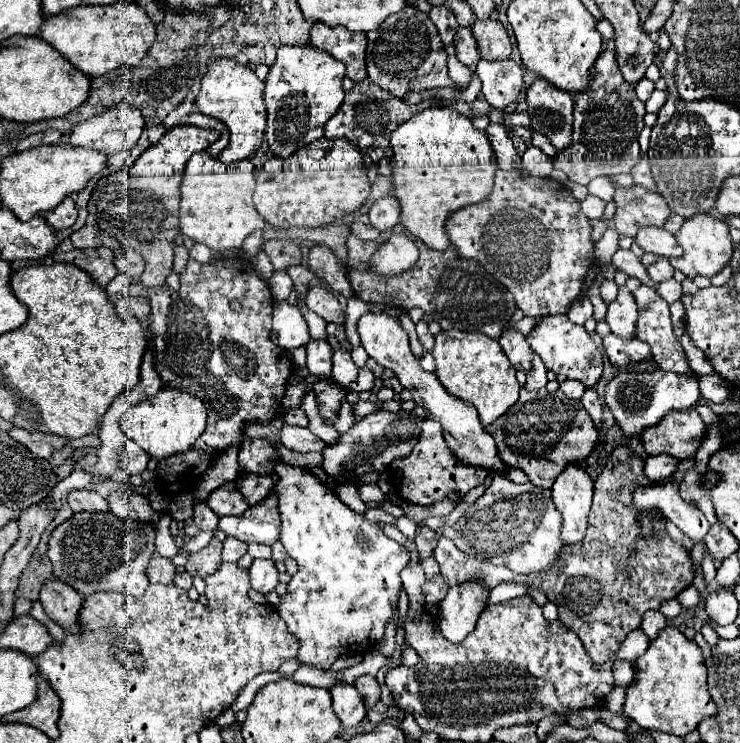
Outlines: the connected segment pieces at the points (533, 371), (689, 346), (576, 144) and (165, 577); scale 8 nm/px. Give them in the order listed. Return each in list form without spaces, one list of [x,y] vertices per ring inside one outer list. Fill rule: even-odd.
[[[533,353],[533,359],[531,359],[531,369],[527,373],[527,383],[525,387],[531,389],[531,391],[537,391],[537,389],[543,389],[547,385],[547,367],[543,365],[541,357],[537,353]]]
[[[687,333],[682,335],[680,341],[689,359],[689,365],[696,374],[705,376],[715,373],[709,359],[707,359],[701,349],[695,346]]]
[[[605,49],[595,65],[593,81],[589,91],[575,95],[575,123],[573,123],[573,145],[561,151],[553,165],[567,173],[573,183],[587,185],[599,175],[629,173],[631,167],[641,159],[639,133],[643,125],[645,105],[637,99],[633,85],[625,83],[613,49]]]
[[[155,553],[149,561],[147,577],[149,577],[151,583],[173,583],[175,565],[171,563],[171,559],[165,559],[159,553]]]

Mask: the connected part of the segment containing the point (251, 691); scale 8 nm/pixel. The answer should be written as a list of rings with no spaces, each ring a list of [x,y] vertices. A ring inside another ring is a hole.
[[[273,671],[273,673],[261,673],[261,675],[257,675],[255,679],[251,679],[251,681],[245,685],[231,705],[230,709],[234,713],[246,710],[252,703],[255,693],[257,693],[263,685],[267,685],[267,683],[271,683],[271,681],[279,681],[279,679],[283,679],[283,677],[285,677],[285,675],[281,675],[279,671]]]

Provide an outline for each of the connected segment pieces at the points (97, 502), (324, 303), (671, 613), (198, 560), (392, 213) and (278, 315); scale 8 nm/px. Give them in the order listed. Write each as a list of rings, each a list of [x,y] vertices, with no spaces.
[[[81,489],[81,491],[71,491],[69,493],[69,507],[73,511],[97,511],[97,513],[105,513],[109,511],[107,507],[107,501],[95,493],[95,491],[87,491],[87,489]]]
[[[311,287],[307,291],[307,307],[311,311],[315,311],[317,315],[321,315],[327,323],[335,323],[335,325],[343,325],[345,323],[345,309],[339,301],[339,297],[331,291],[327,291],[325,287]]]
[[[671,599],[671,601],[663,603],[659,611],[661,611],[667,619],[675,619],[675,617],[681,613],[681,605],[679,605],[679,601],[677,601],[677,599]]]
[[[213,539],[205,549],[189,555],[189,561],[185,565],[187,573],[191,573],[193,577],[207,577],[211,573],[215,573],[221,567],[221,541]]]
[[[385,195],[377,199],[369,211],[369,223],[379,231],[389,231],[399,223],[399,203],[395,195]]]
[[[289,301],[275,303],[271,339],[285,351],[303,347],[311,341],[307,321],[297,305],[291,305]]]

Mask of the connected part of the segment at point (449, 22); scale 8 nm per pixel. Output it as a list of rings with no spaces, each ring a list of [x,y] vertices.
[[[433,7],[429,11],[429,19],[437,27],[437,31],[439,31],[441,39],[443,39],[443,45],[451,45],[455,33],[459,29],[459,23],[457,23],[455,15],[447,7]]]

